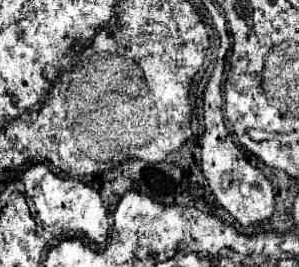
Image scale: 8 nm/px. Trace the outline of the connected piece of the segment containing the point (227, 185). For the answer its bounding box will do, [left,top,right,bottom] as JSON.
[201,29,275,227]

